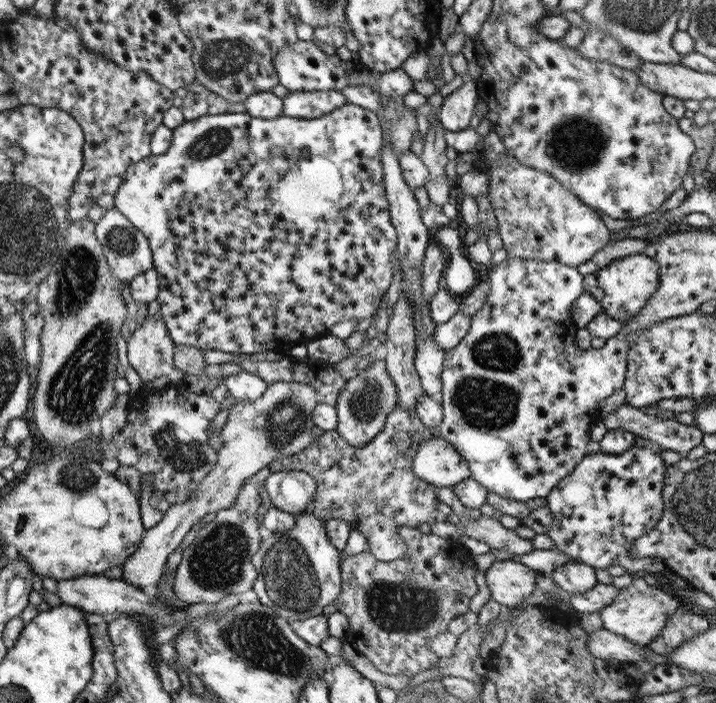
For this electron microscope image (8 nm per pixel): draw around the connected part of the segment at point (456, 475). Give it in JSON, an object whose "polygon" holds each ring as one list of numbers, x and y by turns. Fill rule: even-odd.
{"polygon":[[441,437,427,438,417,445,411,463,413,474,433,487,451,487,470,476,467,463]]}

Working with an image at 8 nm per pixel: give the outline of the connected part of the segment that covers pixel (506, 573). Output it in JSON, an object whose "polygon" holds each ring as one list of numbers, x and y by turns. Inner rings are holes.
{"polygon":[[511,559,493,561,485,570,490,597,502,608,515,608,529,598,535,588,536,571]]}

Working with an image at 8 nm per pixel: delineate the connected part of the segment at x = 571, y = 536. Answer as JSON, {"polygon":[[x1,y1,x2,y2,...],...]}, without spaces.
{"polygon":[[648,443,645,447,631,446,619,455,601,452,586,453,575,465,575,468,564,479,561,479,544,498,546,507,551,511,553,520,547,536,553,541,556,549,573,560,589,566,605,568,615,564,622,566,627,573,648,572,653,574,665,568,663,561,657,557,630,558,628,550,634,542,649,532,661,518,661,487,664,481,665,467,659,457,661,450]]}

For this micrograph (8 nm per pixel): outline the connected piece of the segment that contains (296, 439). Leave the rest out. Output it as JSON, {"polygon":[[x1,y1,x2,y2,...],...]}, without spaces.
{"polygon":[[287,380,267,385,263,394,257,400,237,401,234,405,231,405,231,409,227,410,228,417,223,427,218,430,221,434,219,439,222,446,216,452,217,459,212,466,212,470,200,480,197,488,190,492,185,502,171,503,161,520,155,526,143,532,137,550,131,556,128,556,125,562,122,562,121,579,141,590,145,586,157,586,158,581,162,578,168,556,178,547,193,523,196,523,201,517,211,514,211,512,216,513,218,510,230,507,243,482,260,468,269,467,272,460,279,457,287,458,288,455,304,451,309,446,311,428,314,427,310,414,317,401,316,390,313,390,311,386]]}

